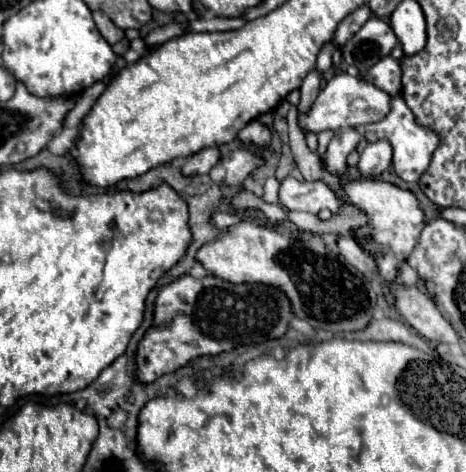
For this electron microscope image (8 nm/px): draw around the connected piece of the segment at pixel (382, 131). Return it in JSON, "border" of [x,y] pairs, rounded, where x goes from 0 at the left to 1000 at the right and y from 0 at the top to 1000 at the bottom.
{"border":[[[843,203],[843,212],[839,212],[839,237],[818,258],[788,263],[779,271],[779,280],[783,280],[783,292],[792,301],[818,297],[818,292],[826,292],[826,297],[839,301],[848,364],[869,386],[895,386],[908,373],[908,364],[921,356],[921,343],[925,343],[925,331],[929,331],[933,314],[942,309],[942,288],[925,271],[912,271],[912,267],[895,263],[886,237],[878,233],[878,225],[869,220],[869,212],[861,203]]]}

